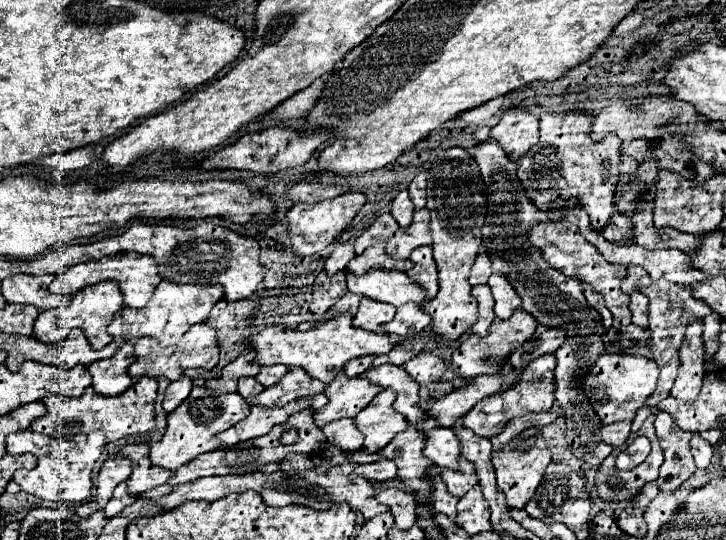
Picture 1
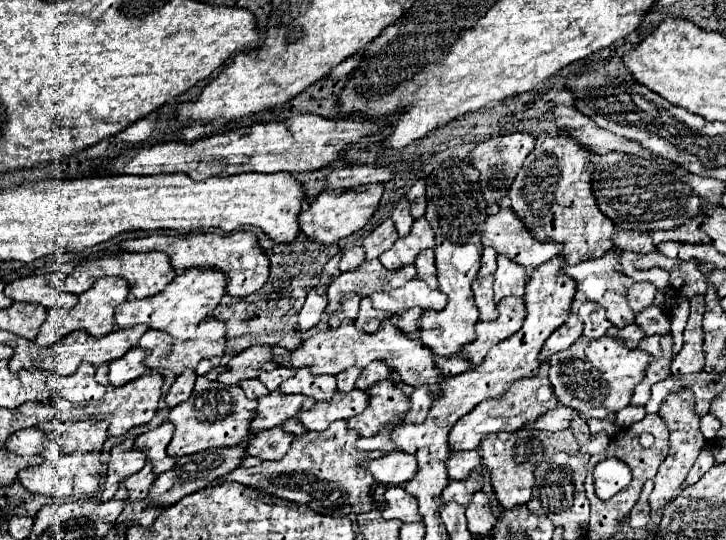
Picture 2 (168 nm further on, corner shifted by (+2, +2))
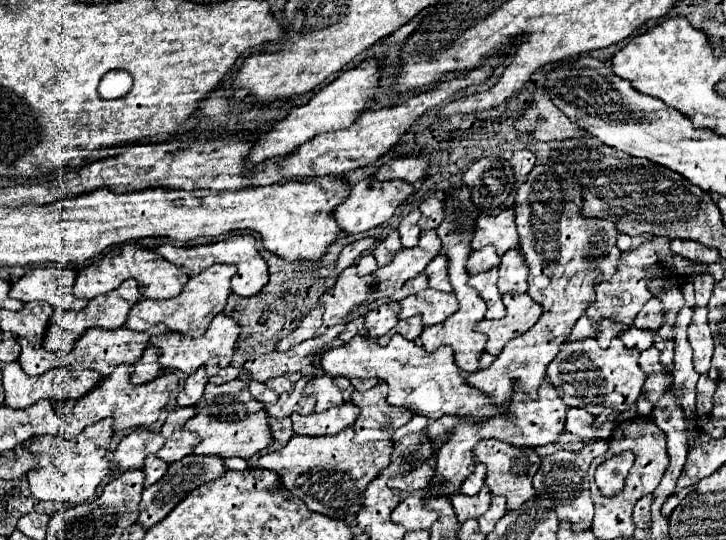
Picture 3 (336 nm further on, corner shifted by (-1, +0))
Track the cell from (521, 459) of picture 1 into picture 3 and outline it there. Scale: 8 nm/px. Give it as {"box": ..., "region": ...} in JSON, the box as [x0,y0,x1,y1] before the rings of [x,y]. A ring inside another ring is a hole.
{"box":[475,438,541,510],"region":[[[489,438],[489,440],[481,440],[475,446],[475,458],[479,462],[485,462],[485,466],[487,466],[485,484],[489,486],[493,496],[501,494],[507,498],[507,510],[517,510],[523,502],[527,502],[529,498],[535,496],[535,490],[531,486],[531,478],[539,470],[539,464],[541,464],[541,458],[535,452],[535,448],[517,448],[507,442]]]}

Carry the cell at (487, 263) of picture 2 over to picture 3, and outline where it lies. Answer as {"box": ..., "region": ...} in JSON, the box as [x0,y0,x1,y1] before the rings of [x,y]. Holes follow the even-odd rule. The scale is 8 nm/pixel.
{"box":[467,248,499,274],"region":[[[481,248],[481,250],[473,252],[467,260],[467,268],[471,274],[487,272],[487,270],[495,268],[497,264],[499,264],[499,254],[495,252],[495,248]]]}

